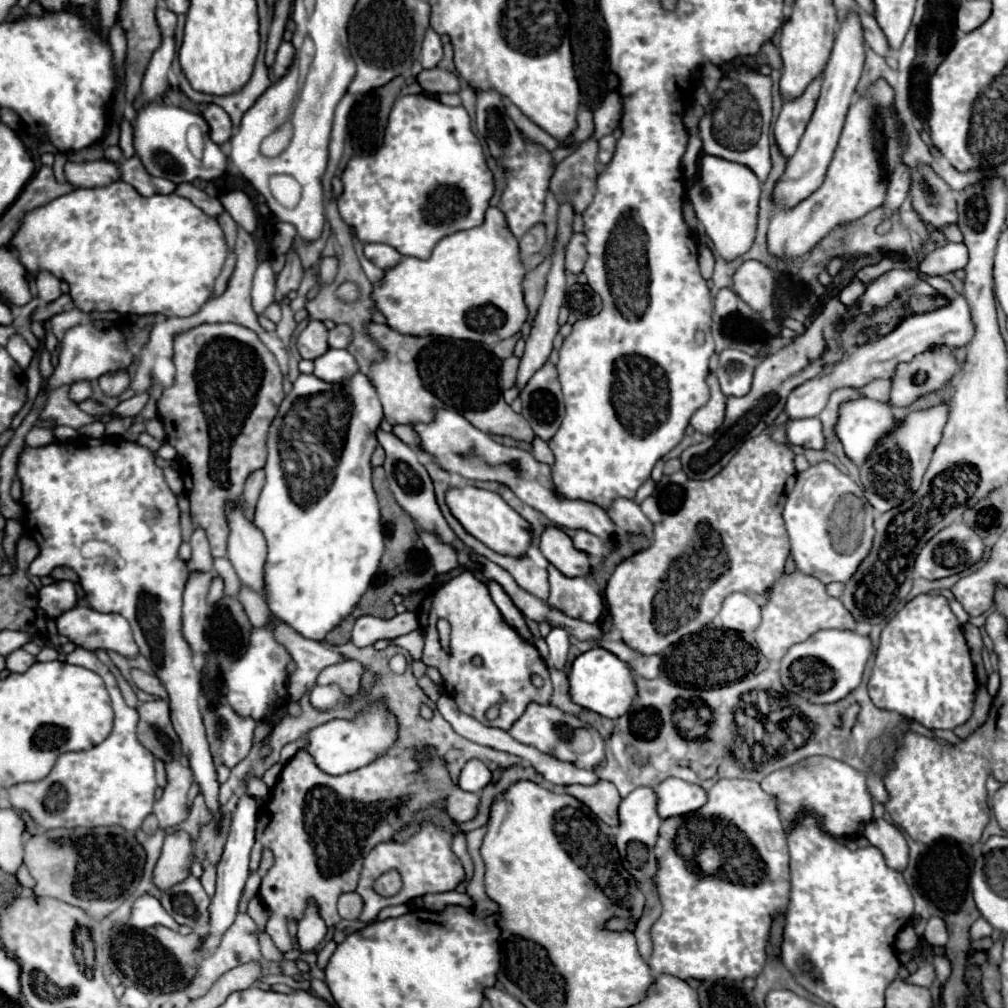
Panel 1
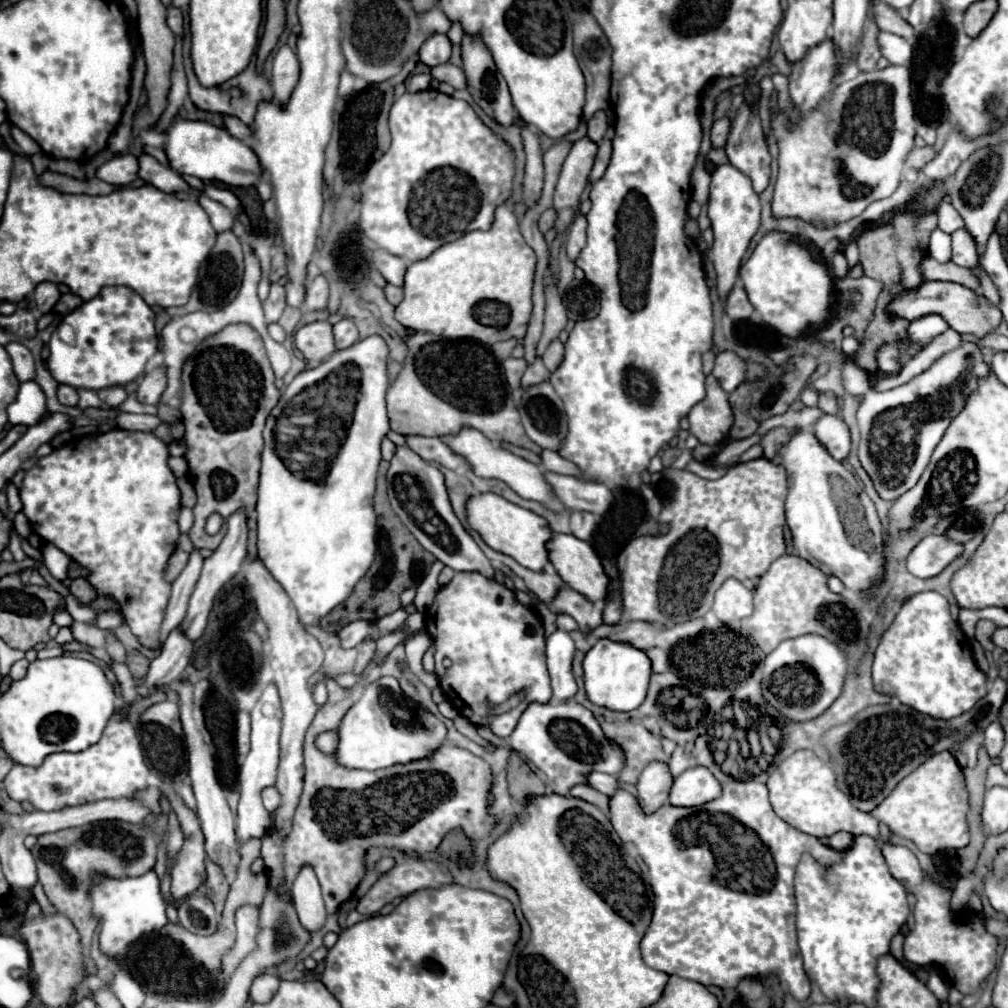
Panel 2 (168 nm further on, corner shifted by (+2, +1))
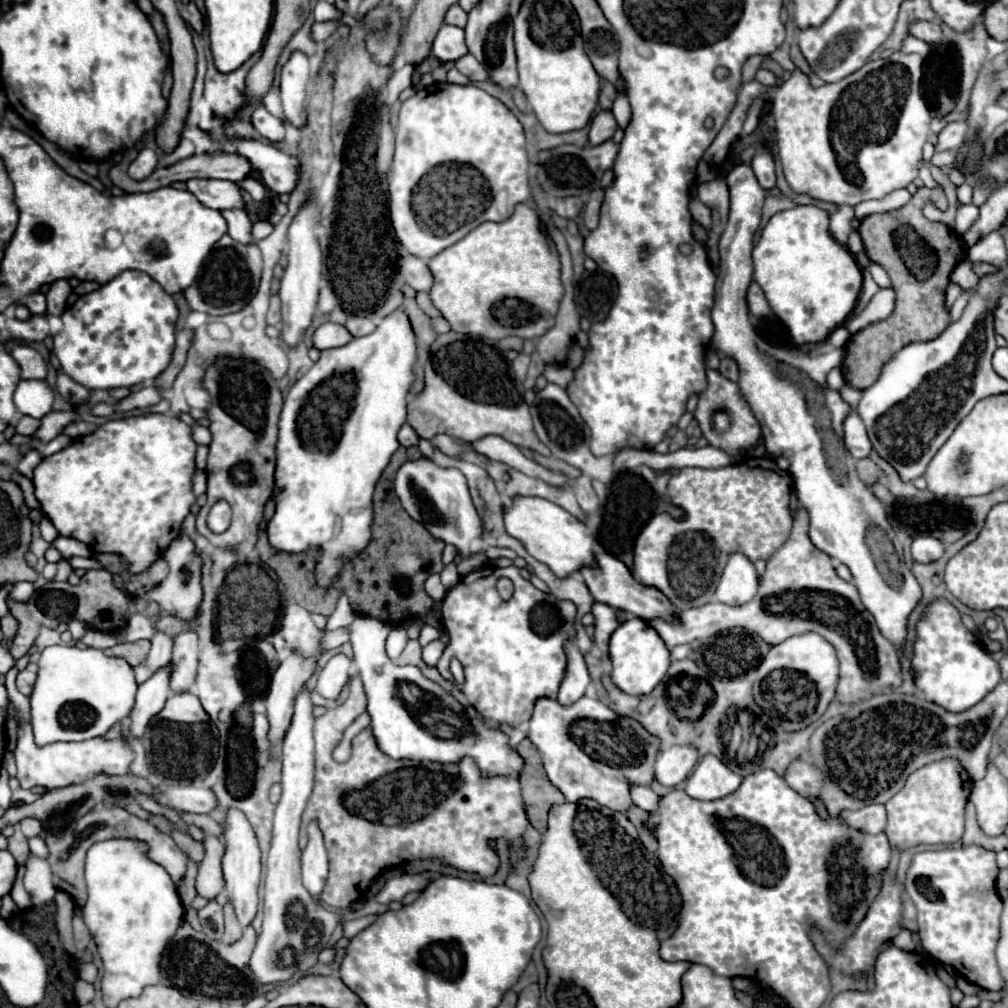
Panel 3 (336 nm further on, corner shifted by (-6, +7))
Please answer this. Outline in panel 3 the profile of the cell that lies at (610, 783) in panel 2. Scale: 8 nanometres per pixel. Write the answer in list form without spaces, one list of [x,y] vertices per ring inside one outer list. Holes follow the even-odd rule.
[[[631,784],[629,786],[629,794],[633,798],[633,802],[647,810],[647,812],[653,812],[657,808],[657,802],[659,802],[659,796],[649,788],[649,786],[643,786],[643,784]]]

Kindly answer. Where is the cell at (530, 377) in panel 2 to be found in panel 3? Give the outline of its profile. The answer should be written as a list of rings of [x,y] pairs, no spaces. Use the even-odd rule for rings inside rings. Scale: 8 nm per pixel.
[[[547,364],[543,376],[545,376],[549,382],[553,382],[553,384],[557,384],[557,386],[561,386],[561,388],[567,388],[567,384],[569,384],[571,378],[573,378],[573,370],[569,370],[567,366],[559,366],[559,368],[557,368],[557,366],[553,366],[553,364]]]

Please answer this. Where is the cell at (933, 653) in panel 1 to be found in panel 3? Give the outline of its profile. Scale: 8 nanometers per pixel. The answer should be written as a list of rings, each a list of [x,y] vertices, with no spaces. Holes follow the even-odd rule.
[[[935,598],[929,602],[917,622],[911,668],[915,684],[923,696],[949,712],[963,712],[975,706],[1001,682],[999,664],[977,644],[975,634],[963,626],[959,610],[947,598]]]

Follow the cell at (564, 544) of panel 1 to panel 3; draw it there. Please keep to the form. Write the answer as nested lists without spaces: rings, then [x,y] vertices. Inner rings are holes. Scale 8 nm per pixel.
[[[595,554],[595,564],[593,566],[583,566],[581,574],[583,574],[583,580],[585,580],[589,592],[593,594],[593,598],[597,602],[609,604],[611,608],[633,612],[635,616],[639,616],[643,620],[651,620],[651,618],[657,618],[657,616],[673,620],[673,606],[667,602],[667,598],[659,590],[639,584],[631,576],[627,566],[621,560],[617,560],[615,556],[611,556],[611,554]]]

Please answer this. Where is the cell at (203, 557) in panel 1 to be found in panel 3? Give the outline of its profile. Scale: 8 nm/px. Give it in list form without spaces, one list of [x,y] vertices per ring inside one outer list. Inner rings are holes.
[[[157,632],[153,638],[151,638],[151,652],[149,652],[149,658],[133,668],[135,672],[135,680],[137,684],[143,684],[157,668],[165,666],[171,662],[171,650],[173,650],[173,634],[167,634],[167,632]]]

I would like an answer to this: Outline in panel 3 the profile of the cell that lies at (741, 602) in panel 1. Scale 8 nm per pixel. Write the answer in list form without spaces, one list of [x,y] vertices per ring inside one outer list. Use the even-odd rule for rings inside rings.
[[[731,554],[725,572],[715,590],[715,600],[727,606],[743,606],[755,598],[757,574],[743,554]]]

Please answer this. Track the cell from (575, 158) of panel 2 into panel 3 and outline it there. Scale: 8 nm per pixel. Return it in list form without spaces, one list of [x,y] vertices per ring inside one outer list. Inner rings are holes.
[[[599,112],[593,122],[591,122],[591,130],[589,130],[589,142],[587,146],[599,146],[605,140],[609,140],[613,136],[613,132],[617,130],[617,122],[613,118],[611,112]]]

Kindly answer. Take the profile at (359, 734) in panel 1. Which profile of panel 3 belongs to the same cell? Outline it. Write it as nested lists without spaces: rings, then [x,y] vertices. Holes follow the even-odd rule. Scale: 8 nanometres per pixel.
[[[357,616],[351,624],[351,642],[353,642],[353,652],[355,652],[353,664],[363,680],[363,688],[367,694],[367,714],[371,716],[369,728],[375,734],[375,742],[377,742],[379,750],[395,760],[409,758],[409,760],[431,760],[431,762],[441,762],[441,764],[459,762],[463,756],[471,756],[477,762],[477,766],[481,768],[481,772],[485,772],[485,774],[491,774],[491,776],[509,774],[511,768],[515,772],[519,772],[523,768],[523,758],[507,746],[507,736],[503,732],[493,730],[487,724],[479,722],[477,712],[473,708],[465,708],[463,712],[453,712],[453,708],[449,708],[451,704],[447,704],[447,702],[457,702],[457,700],[447,690],[443,690],[439,684],[423,678],[419,668],[397,666],[387,658],[383,640],[390,632],[391,626],[375,620],[375,618],[367,618],[367,616]]]

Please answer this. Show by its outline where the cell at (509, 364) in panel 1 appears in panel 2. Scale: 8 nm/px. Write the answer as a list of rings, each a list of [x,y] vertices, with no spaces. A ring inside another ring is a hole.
[[[507,358],[503,362],[503,368],[505,368],[505,376],[507,376],[507,382],[511,388],[517,388],[521,384],[521,376],[527,368],[527,362],[523,358]]]

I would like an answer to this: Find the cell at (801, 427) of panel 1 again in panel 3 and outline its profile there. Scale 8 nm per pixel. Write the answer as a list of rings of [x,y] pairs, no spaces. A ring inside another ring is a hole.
[[[851,412],[847,414],[847,418],[843,420],[843,438],[845,438],[845,446],[847,450],[851,452],[853,458],[867,458],[869,452],[871,452],[871,442],[867,438],[867,432],[865,432],[865,426],[863,426],[863,420]]]

